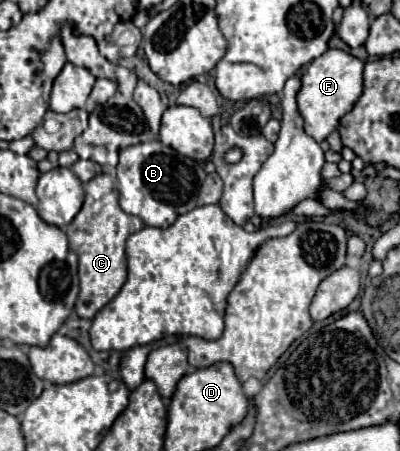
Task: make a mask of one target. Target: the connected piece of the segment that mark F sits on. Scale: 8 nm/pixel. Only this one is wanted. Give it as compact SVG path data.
M330 47L318 59L310 61L310 65L306 65L302 75L302 89L296 99L298 99L298 111L304 119L304 129L318 143L322 143L332 131L338 129L338 121L342 119L342 115L346 115L362 95L364 89L362 71L364 71L364 61L350 55L348 51L334 47Z

